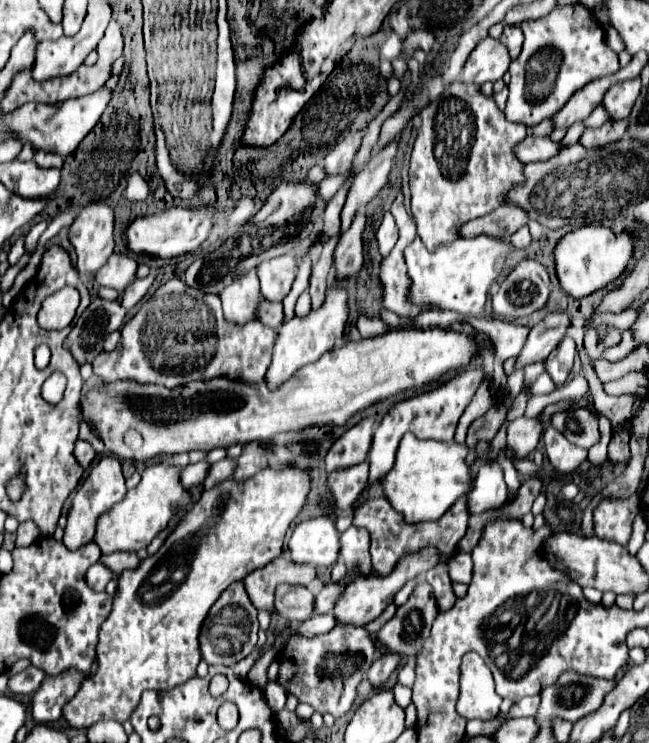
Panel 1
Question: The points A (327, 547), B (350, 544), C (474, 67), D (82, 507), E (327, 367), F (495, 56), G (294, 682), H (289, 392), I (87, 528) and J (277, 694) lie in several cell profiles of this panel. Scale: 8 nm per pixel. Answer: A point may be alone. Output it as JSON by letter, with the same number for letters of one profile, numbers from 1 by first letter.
{"A":1,"B":2,"C":3,"D":4,"E":5,"F":3,"G":6,"H":5,"I":4,"J":7}

